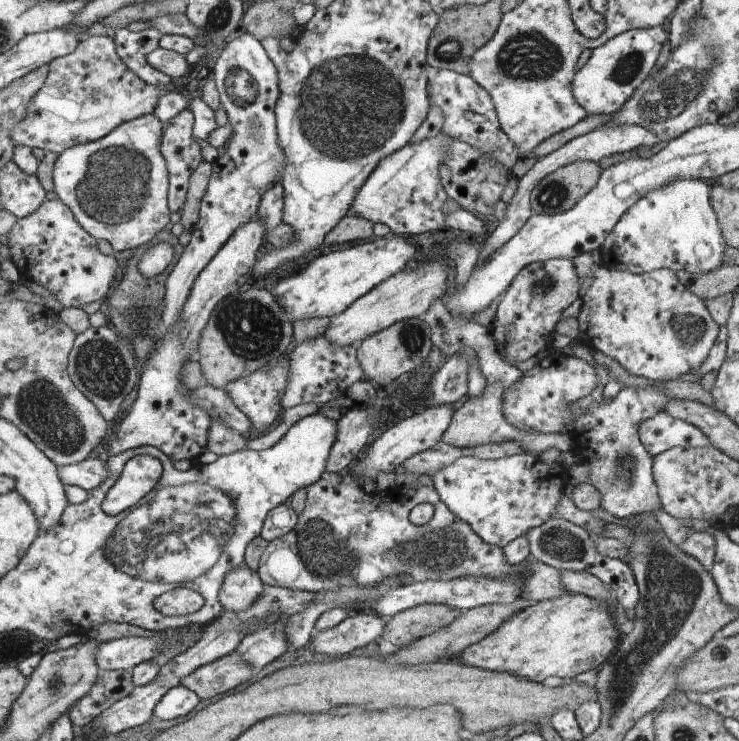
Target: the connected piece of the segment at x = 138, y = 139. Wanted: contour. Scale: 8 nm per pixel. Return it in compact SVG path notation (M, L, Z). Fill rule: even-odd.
M145 114L137 119L117 126L109 135L86 143L70 147L58 154L54 163L54 192L59 199L69 205L78 224L98 240L108 240L113 250L122 256L138 247L149 246L155 236L170 222L170 210L166 206L168 192L168 172L162 154L160 154L162 122L153 114Z

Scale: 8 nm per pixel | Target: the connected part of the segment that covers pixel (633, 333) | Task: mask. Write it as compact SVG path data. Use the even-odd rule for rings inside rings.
M599 267L583 298L577 320L580 343L592 350L604 352L618 361L632 376L644 376L648 380L659 382L678 379L682 374L697 371L717 342L720 327L704 301L682 284L678 271L667 268L638 275L621 269Z

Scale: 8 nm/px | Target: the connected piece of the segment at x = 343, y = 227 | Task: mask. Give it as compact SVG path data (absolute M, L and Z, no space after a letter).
M348 214L325 236L323 248L334 244L350 244L356 240L368 240L370 236L374 236L373 222L358 215Z

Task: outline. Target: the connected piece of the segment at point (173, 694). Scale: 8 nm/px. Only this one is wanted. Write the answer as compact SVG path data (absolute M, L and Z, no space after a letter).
M184 685L172 687L154 707L153 716L158 720L174 720L190 714L200 702L199 696Z

